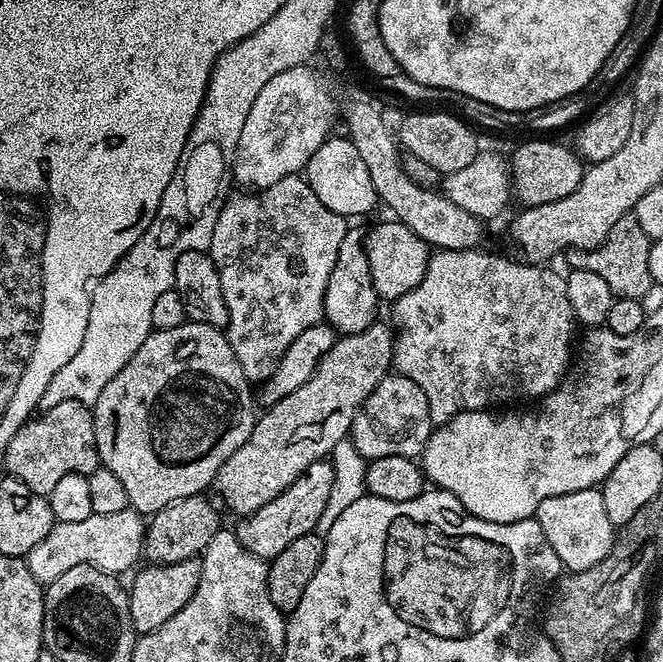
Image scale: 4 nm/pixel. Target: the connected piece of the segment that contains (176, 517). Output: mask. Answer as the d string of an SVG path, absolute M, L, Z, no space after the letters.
M207 495L178 498L178 502L170 502L170 506L162 506L162 510L151 513L144 530L143 559L148 564L173 564L183 560L195 560L206 550L210 538L221 531L221 509L207 500Z

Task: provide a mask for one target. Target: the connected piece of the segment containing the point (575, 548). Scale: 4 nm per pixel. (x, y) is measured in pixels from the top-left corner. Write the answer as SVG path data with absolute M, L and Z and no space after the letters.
M599 487L574 490L570 494L554 494L541 502L534 518L538 526L542 526L546 542L554 546L554 554L558 554L561 565L568 572L586 570L610 554L614 525L610 522L610 514L606 514L604 493Z

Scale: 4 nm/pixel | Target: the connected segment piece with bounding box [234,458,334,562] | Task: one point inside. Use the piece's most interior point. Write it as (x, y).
(267, 532)

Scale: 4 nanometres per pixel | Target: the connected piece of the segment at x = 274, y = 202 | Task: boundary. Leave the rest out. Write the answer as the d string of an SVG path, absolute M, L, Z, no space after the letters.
M300 174L282 178L282 182L274 182L274 186L266 186L240 195L244 196L232 194L224 201L224 208L218 214L218 222L214 222L214 238L210 255L213 262L218 265L222 282L222 298L226 298L226 310L228 311L226 335L234 350L234 358L238 358L238 366L242 366L242 374L246 374L249 382L263 382L276 369L282 354L286 354L290 342L294 342L294 338L298 338L298 334L302 334L302 330L321 323L324 315L326 282L330 282L330 270L334 270L334 258L338 258L338 246L347 234L349 225L346 223L345 217L334 214L334 210L326 210L326 206L322 206L322 202L318 202L318 194L314 194L314 190L310 190L307 179Z

